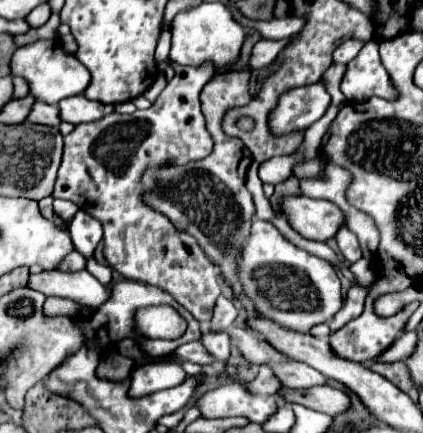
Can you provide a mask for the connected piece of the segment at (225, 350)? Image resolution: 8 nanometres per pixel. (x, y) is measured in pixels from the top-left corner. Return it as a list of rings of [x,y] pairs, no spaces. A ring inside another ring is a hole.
[[[204,333],[202,335],[202,345],[220,361],[226,361],[230,357],[230,335],[228,333]]]

